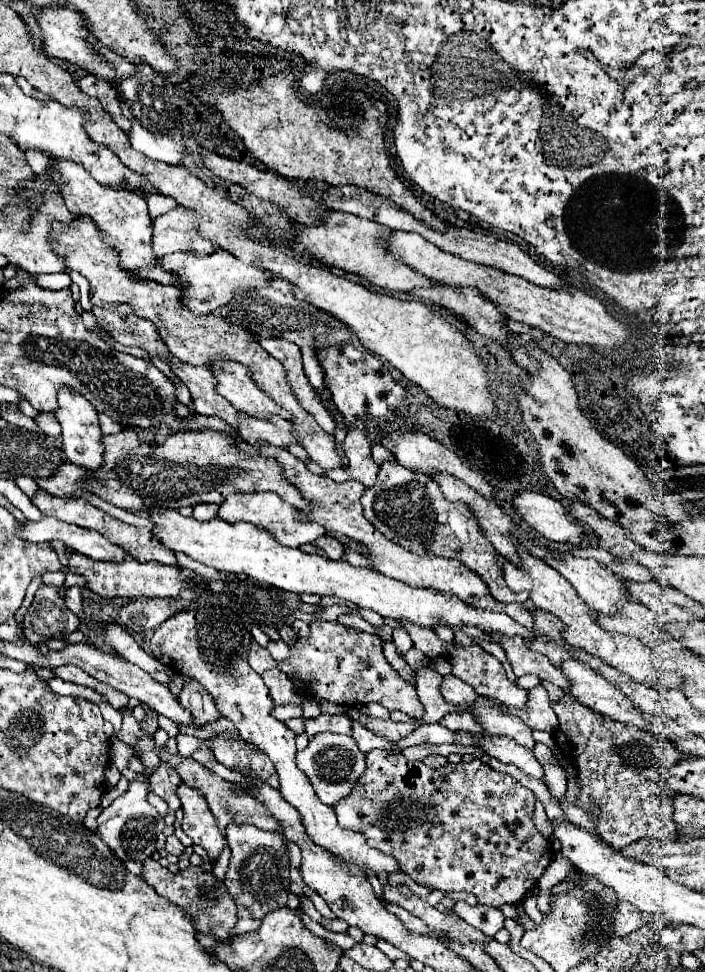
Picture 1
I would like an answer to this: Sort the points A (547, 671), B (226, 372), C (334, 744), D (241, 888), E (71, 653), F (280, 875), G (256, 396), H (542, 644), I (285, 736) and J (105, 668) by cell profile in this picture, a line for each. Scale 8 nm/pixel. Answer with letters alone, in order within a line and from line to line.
A
B G
C
D F
E J
H
I

